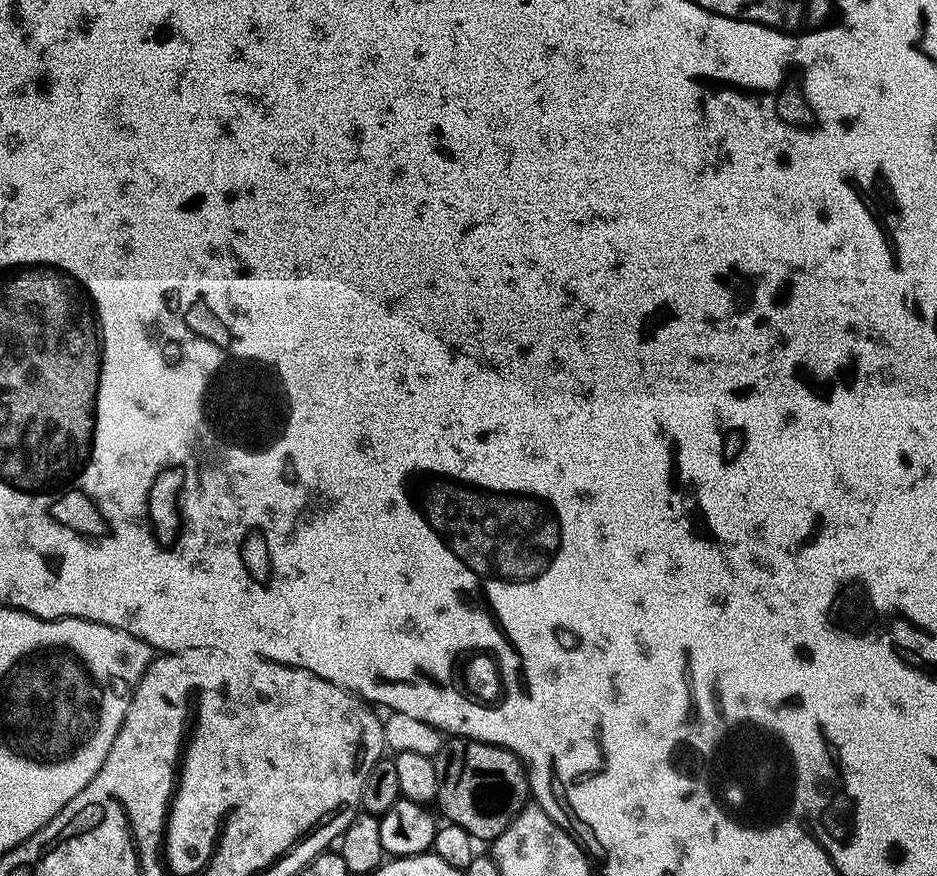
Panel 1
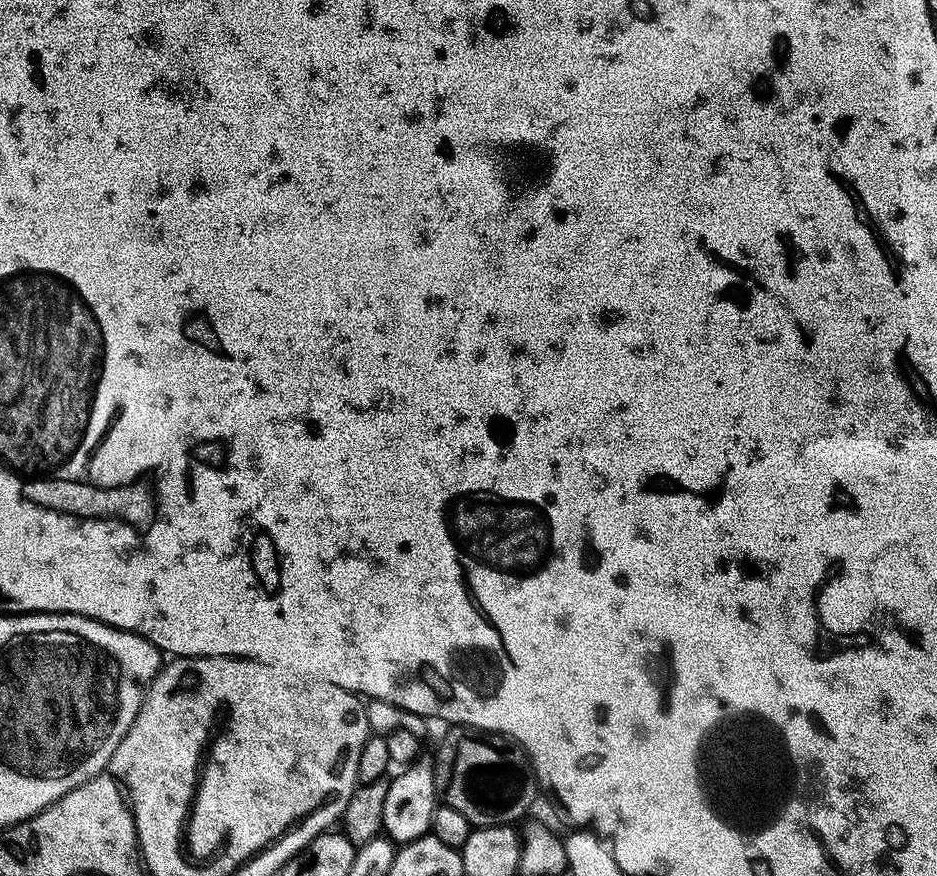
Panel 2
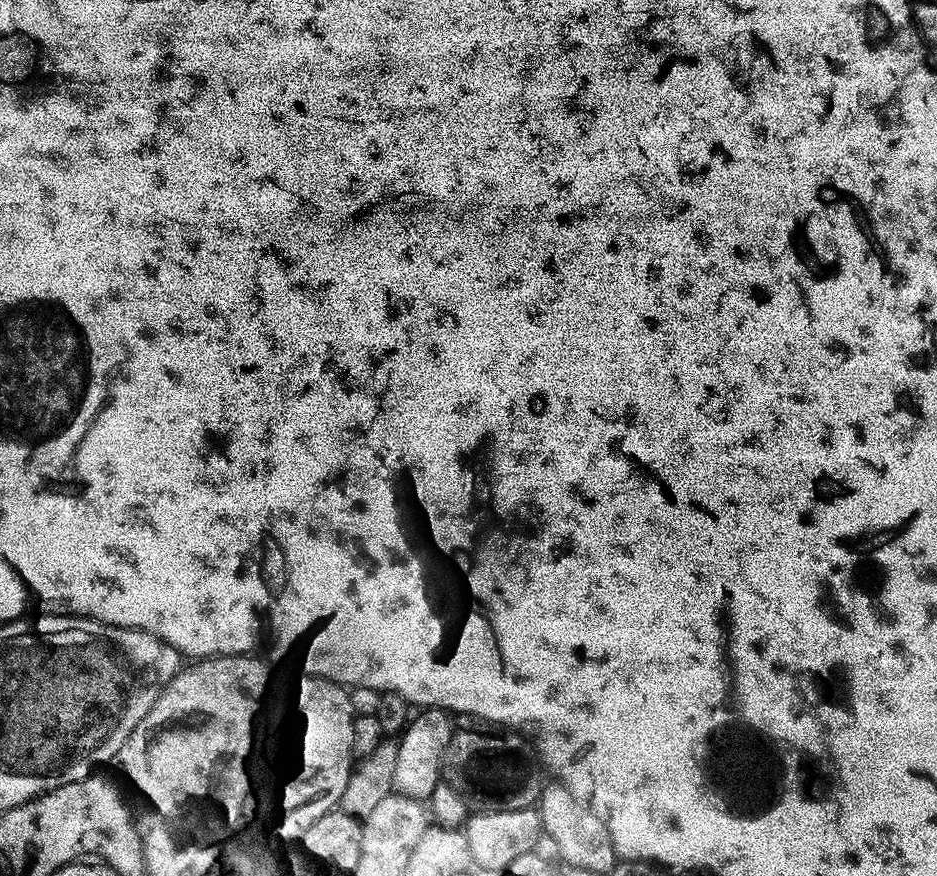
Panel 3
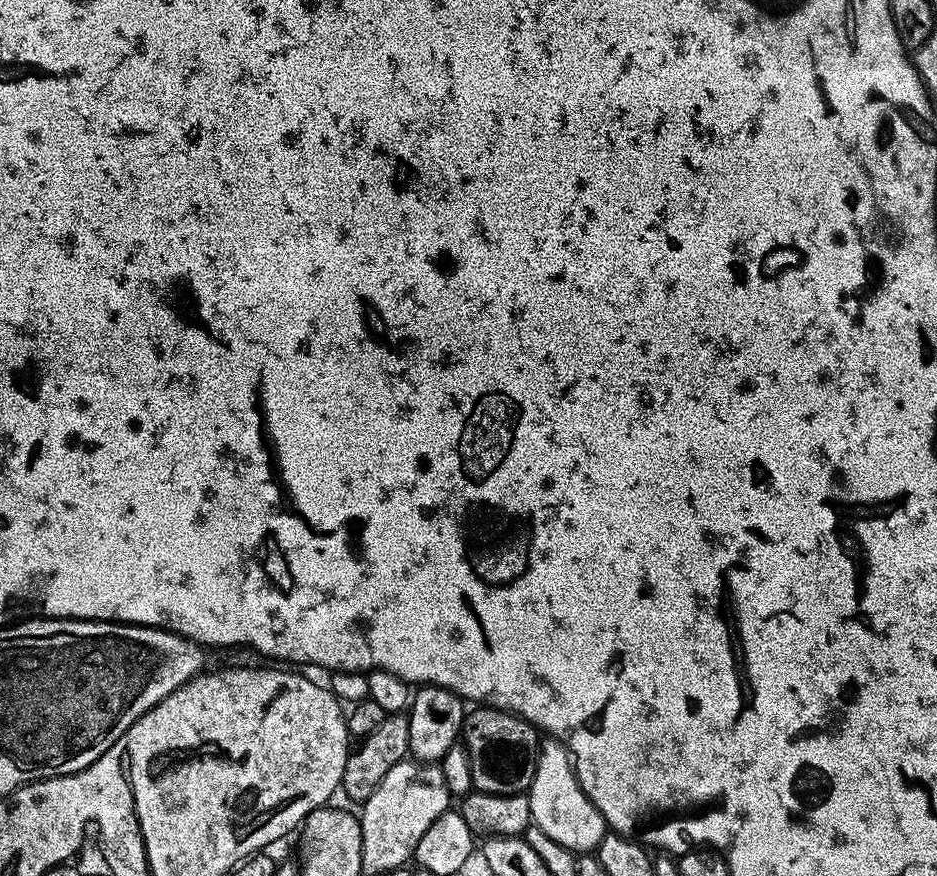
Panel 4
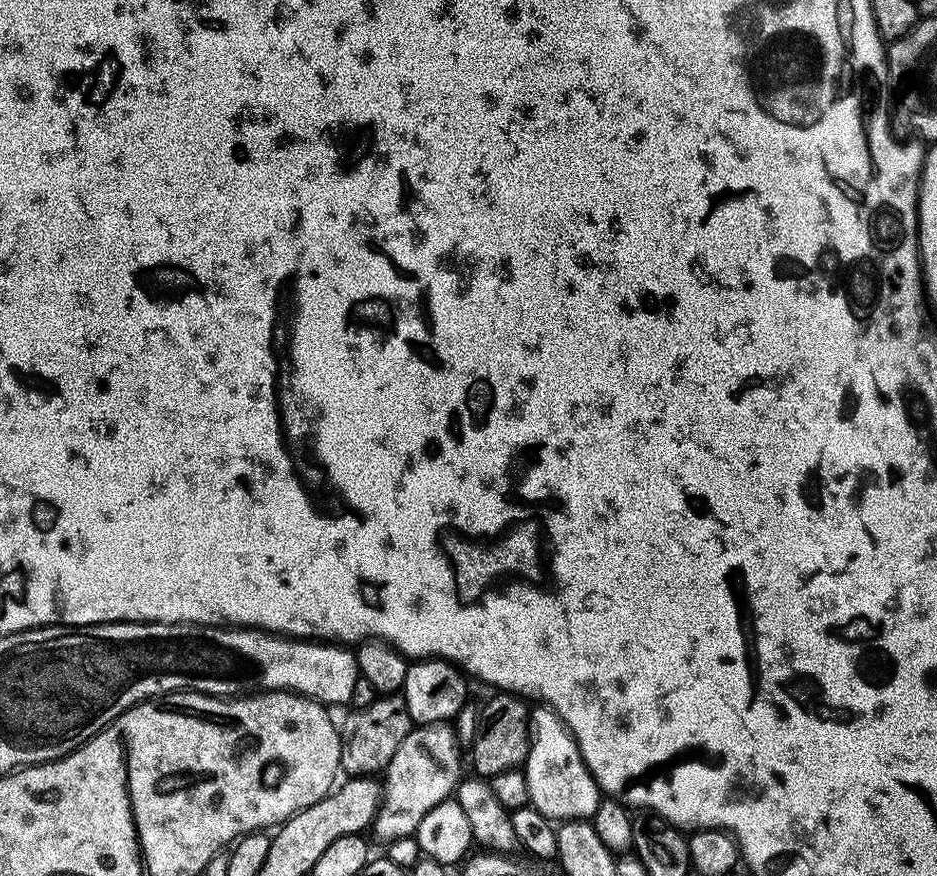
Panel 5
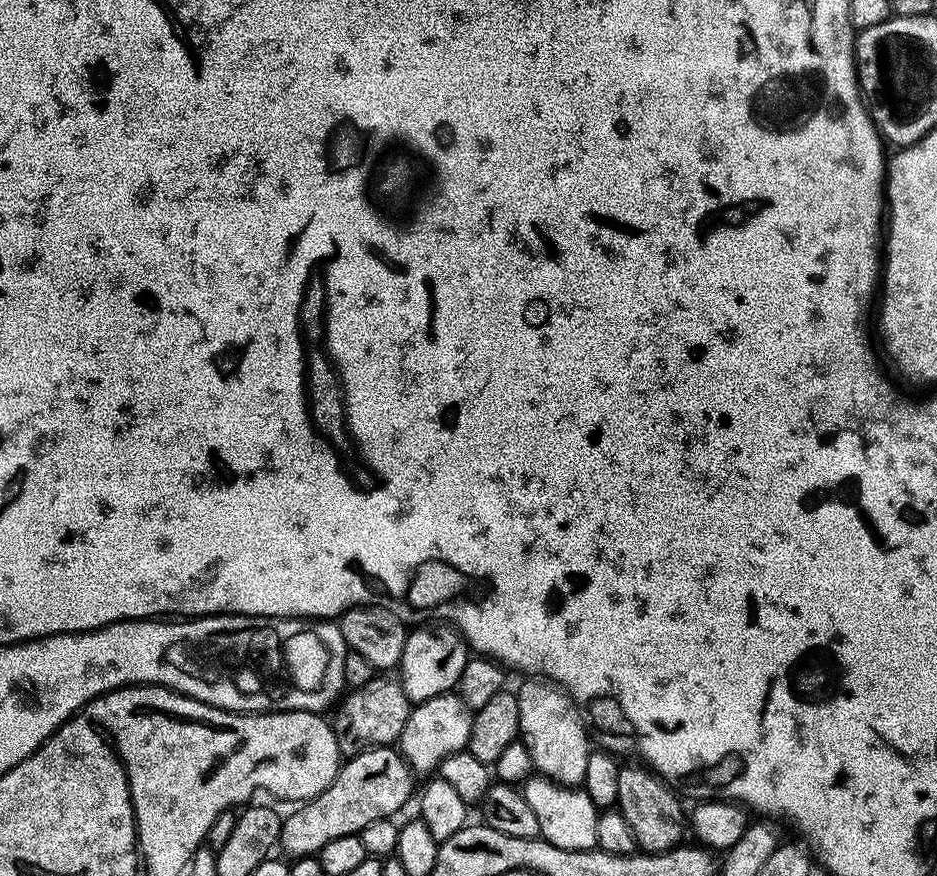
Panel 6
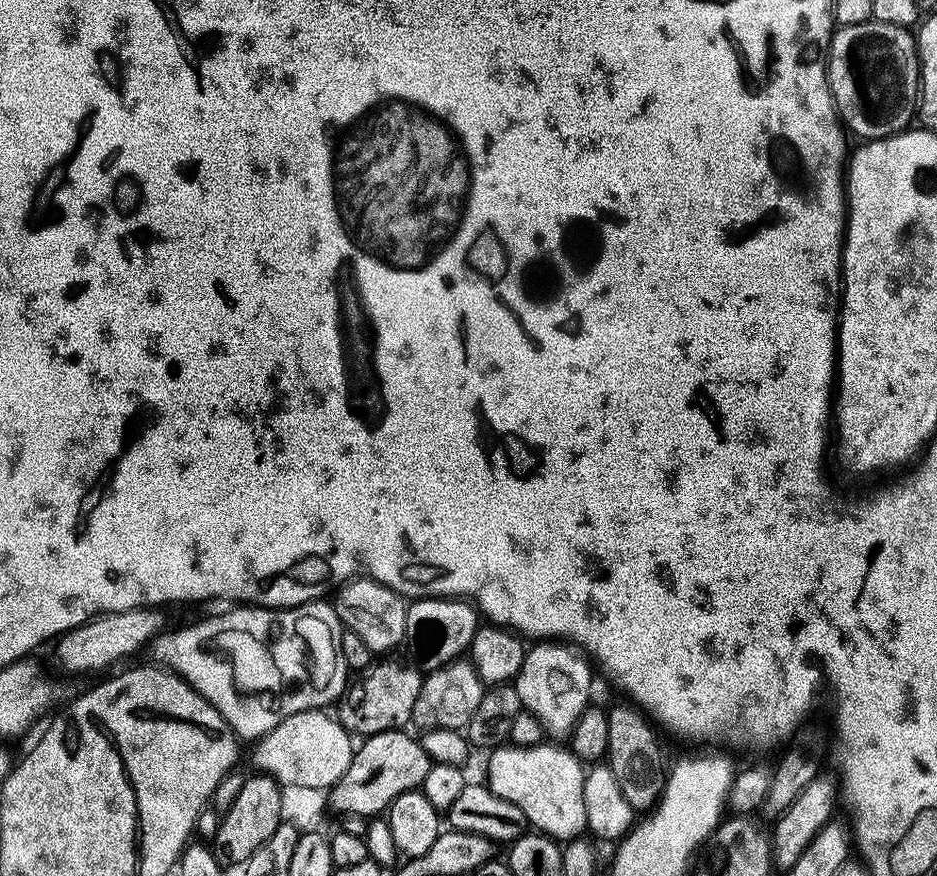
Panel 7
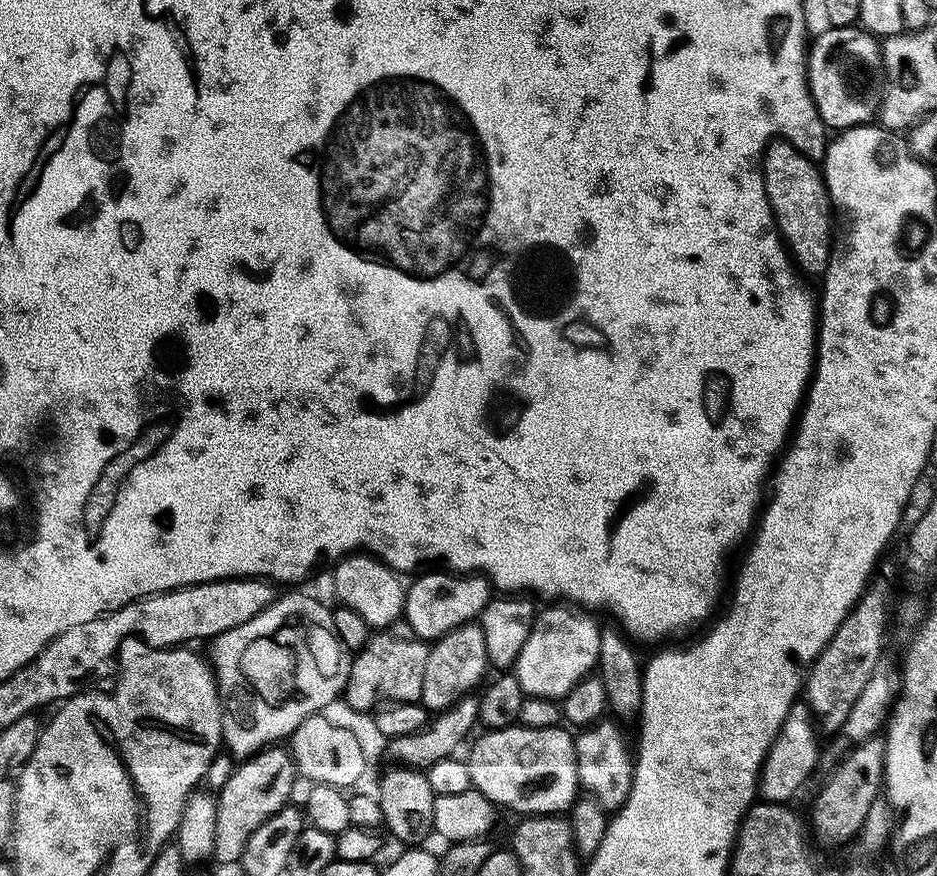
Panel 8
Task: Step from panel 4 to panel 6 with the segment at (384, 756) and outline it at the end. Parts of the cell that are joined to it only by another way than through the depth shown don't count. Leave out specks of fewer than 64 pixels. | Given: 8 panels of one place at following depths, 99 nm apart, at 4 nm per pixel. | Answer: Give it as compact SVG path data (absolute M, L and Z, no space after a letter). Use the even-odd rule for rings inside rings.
M349 651L344 680L351 691L343 697L342 703L335 709L337 712L336 720L334 719L336 741L341 757L361 756L363 752L369 752L375 748L399 745L402 730L406 730L406 722L410 722L414 705L412 699L406 694L403 684L396 678L373 680L374 676L376 676L376 670L370 662L357 652Z

